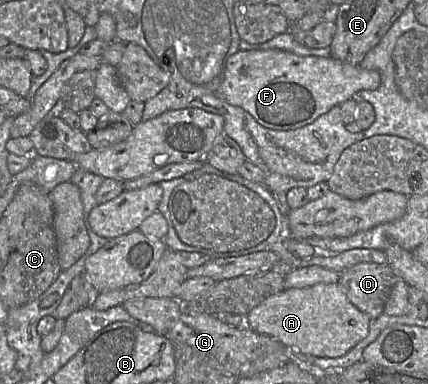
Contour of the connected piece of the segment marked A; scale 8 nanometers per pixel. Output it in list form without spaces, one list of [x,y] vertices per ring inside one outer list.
[[[339,283],[282,290],[253,308],[245,320],[248,328],[276,339],[302,356],[329,358],[345,355],[366,338],[371,322],[350,302]]]

